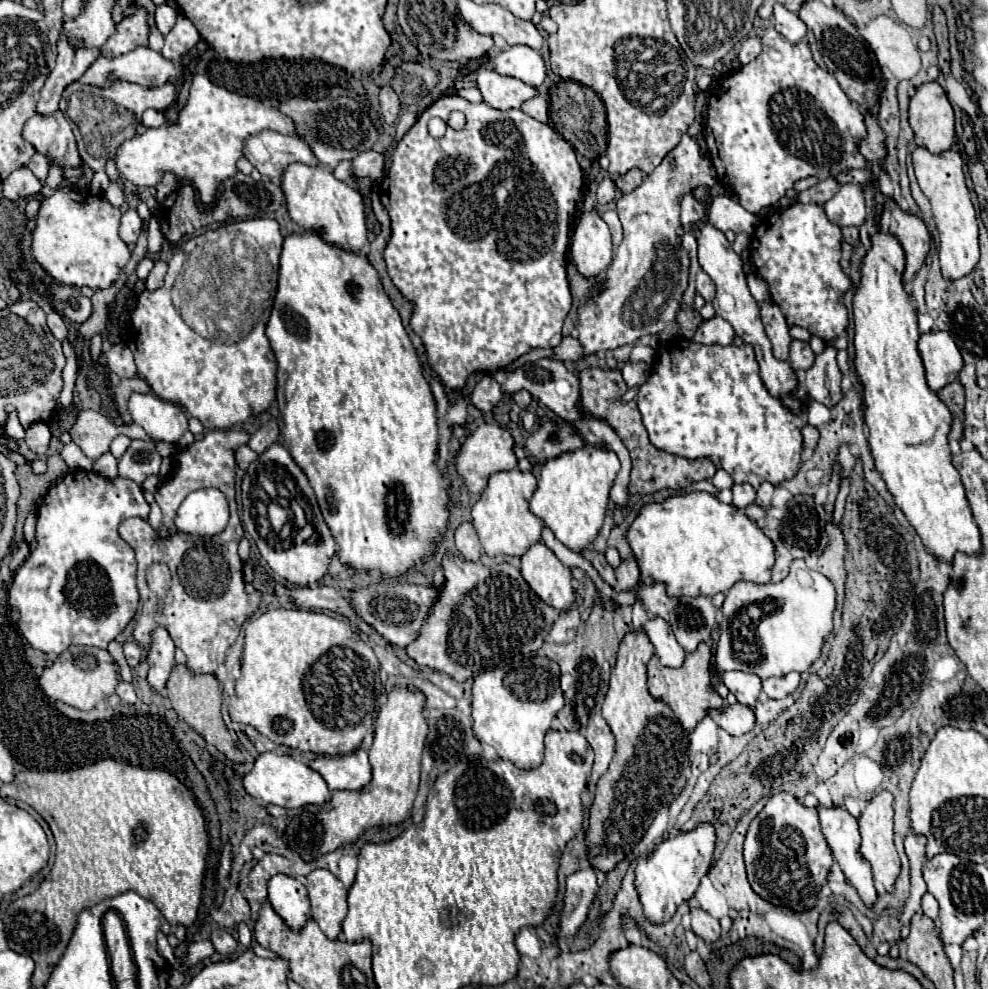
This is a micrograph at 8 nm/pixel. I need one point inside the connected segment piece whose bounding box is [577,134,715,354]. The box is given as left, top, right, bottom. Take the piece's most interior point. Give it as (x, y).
(628, 307)

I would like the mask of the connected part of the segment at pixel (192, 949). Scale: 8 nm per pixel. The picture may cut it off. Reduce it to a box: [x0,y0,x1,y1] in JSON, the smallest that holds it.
[185,940,215,966]

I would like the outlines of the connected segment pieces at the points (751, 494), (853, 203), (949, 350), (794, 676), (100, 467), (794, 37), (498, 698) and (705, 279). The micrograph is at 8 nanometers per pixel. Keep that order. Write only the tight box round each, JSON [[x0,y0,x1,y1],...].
[[733,484,755,508],[825,184,867,226],[919,332,963,392],[763,672,801,700],[93,454,119,478],[773,4,807,44],[473,658,563,770],[697,270,715,302]]

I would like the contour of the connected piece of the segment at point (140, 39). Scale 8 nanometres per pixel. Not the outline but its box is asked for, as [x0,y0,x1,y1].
[101,6,149,58]

